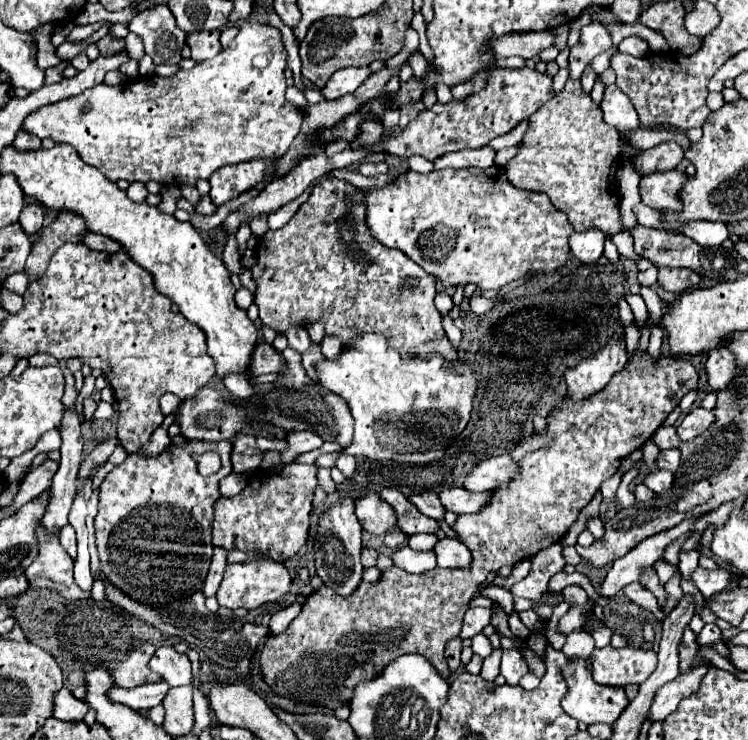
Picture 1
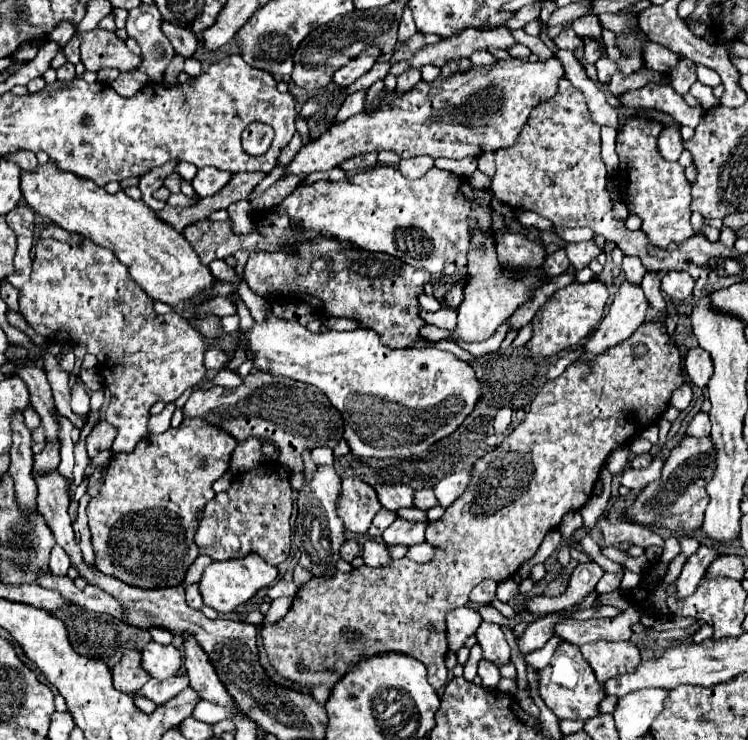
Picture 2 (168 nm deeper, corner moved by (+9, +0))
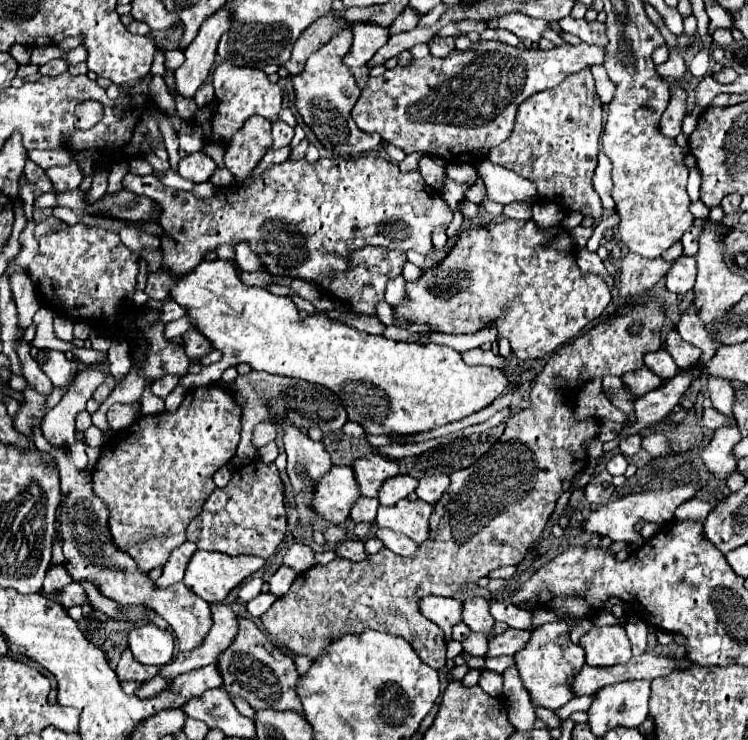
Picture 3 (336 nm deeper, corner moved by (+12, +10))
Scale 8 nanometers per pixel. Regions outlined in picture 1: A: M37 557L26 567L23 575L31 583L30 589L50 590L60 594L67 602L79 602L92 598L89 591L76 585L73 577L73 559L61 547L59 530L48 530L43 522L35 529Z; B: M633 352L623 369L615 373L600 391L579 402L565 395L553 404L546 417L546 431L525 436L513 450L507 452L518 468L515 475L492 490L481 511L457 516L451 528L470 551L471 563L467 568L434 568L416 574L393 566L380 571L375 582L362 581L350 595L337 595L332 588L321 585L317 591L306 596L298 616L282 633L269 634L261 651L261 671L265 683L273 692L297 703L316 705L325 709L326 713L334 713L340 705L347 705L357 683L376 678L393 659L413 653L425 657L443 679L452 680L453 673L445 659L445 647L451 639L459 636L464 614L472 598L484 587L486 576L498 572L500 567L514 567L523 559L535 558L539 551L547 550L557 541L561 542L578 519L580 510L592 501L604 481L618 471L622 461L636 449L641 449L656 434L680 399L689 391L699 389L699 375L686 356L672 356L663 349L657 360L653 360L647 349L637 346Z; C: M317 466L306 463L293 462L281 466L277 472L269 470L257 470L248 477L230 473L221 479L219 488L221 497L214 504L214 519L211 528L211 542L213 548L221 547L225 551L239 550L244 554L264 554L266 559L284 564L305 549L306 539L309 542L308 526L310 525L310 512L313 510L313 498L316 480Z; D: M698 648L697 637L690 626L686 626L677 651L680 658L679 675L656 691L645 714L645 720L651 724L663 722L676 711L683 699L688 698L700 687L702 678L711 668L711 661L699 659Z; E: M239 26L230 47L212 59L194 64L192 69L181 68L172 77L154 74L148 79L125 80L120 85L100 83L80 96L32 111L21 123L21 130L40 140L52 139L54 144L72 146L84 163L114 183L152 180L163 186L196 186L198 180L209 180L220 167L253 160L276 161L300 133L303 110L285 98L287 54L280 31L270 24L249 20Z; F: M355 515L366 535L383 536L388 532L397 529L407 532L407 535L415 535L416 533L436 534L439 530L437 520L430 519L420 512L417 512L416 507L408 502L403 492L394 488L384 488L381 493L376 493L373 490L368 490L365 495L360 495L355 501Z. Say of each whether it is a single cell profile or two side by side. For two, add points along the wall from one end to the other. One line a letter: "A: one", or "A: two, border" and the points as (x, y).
A: one
B: one
C: two, border (247, 477), (246, 484), (239, 492), (231, 496), (221, 496)
D: two, border (710, 666), (707, 665), (692, 669), (688, 673), (679, 674)
E: one
F: two, border (379, 493), (391, 506), (395, 515), (396, 527)

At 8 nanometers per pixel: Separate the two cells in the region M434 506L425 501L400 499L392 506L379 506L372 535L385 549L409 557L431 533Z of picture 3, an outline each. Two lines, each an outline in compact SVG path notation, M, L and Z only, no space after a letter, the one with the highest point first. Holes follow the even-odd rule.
M400 499L392 506L378 507L374 527L391 529L409 537L420 546L431 533L433 509L434 506L425 501Z
M374 527L372 535L382 542L385 549L392 551L400 556L409 557L418 549L418 544L409 537L391 529Z

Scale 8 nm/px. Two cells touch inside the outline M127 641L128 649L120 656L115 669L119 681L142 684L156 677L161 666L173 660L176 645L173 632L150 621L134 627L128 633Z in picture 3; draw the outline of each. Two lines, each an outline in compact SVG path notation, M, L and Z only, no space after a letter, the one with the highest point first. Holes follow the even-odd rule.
M150 621L134 627L128 633L127 641L135 661L142 665L163 666L173 660L176 645L173 632Z
M130 649L124 650L120 656L120 660L115 673L119 681L138 682L152 680L159 674L161 666L142 665L135 661Z

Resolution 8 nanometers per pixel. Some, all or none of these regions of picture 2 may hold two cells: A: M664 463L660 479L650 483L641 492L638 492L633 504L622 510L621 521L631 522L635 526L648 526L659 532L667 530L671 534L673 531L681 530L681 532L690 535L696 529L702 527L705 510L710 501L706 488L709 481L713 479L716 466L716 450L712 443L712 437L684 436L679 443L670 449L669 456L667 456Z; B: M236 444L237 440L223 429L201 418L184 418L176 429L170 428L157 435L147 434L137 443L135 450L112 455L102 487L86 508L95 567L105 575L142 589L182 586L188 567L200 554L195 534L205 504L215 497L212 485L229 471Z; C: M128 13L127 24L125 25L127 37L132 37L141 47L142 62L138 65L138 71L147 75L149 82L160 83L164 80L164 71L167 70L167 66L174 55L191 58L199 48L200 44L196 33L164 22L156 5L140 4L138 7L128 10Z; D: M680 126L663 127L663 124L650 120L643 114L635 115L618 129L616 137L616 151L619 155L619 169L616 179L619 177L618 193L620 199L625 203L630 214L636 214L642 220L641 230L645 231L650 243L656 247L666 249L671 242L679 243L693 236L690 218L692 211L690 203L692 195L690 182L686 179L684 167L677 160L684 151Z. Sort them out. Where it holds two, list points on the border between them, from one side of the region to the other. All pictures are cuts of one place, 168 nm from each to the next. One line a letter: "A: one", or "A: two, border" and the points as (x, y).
A: one
B: one
C: two, border (163, 21), (161, 26), (162, 32), (176, 53)
D: two, border (664, 128), (656, 139), (658, 152), (667, 160), (676, 162)

